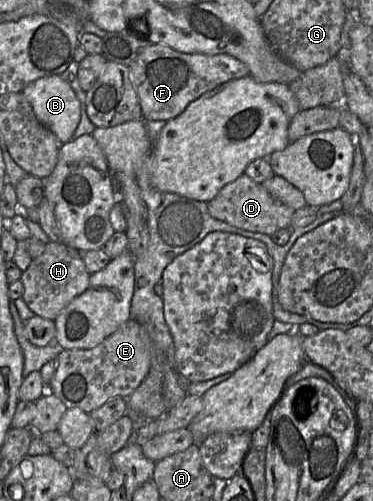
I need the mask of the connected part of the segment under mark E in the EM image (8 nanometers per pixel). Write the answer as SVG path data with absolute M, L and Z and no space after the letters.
M130 318L95 348L62 350L57 361L58 367L47 391L58 397L68 409L79 408L90 414L110 399L128 398L141 385L152 367L152 341L146 329Z

